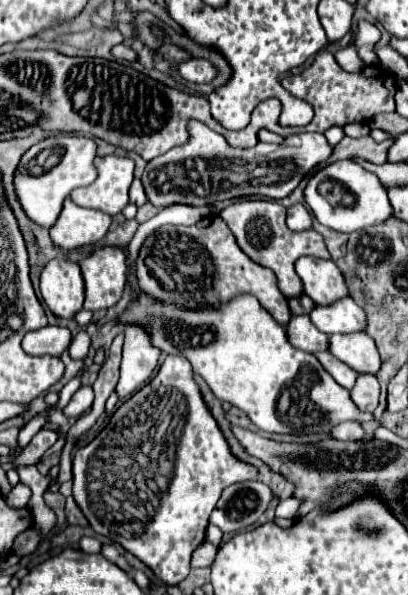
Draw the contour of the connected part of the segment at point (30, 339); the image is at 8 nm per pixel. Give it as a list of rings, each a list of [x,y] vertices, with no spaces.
[[[46,325],[36,331],[28,331],[22,339],[22,349],[30,355],[60,355],[70,345],[70,331],[66,327]]]

